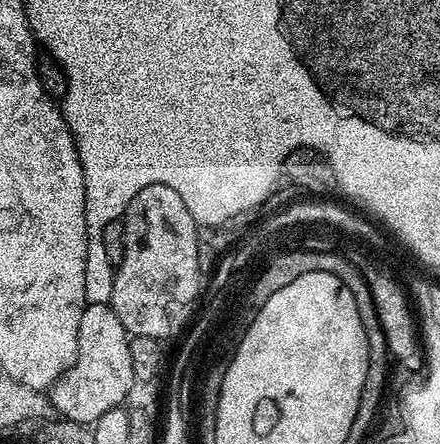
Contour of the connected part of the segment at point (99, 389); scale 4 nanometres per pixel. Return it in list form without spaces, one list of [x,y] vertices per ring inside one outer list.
[[[110,304],[88,305],[81,315],[79,353],[75,357],[75,362],[49,390],[51,401],[55,404],[56,411],[60,413],[58,416],[77,425],[90,426],[97,419],[101,419],[105,411],[120,408],[135,381],[133,362],[129,360],[129,334],[125,331],[125,327],[121,327],[121,319],[117,319]]]

